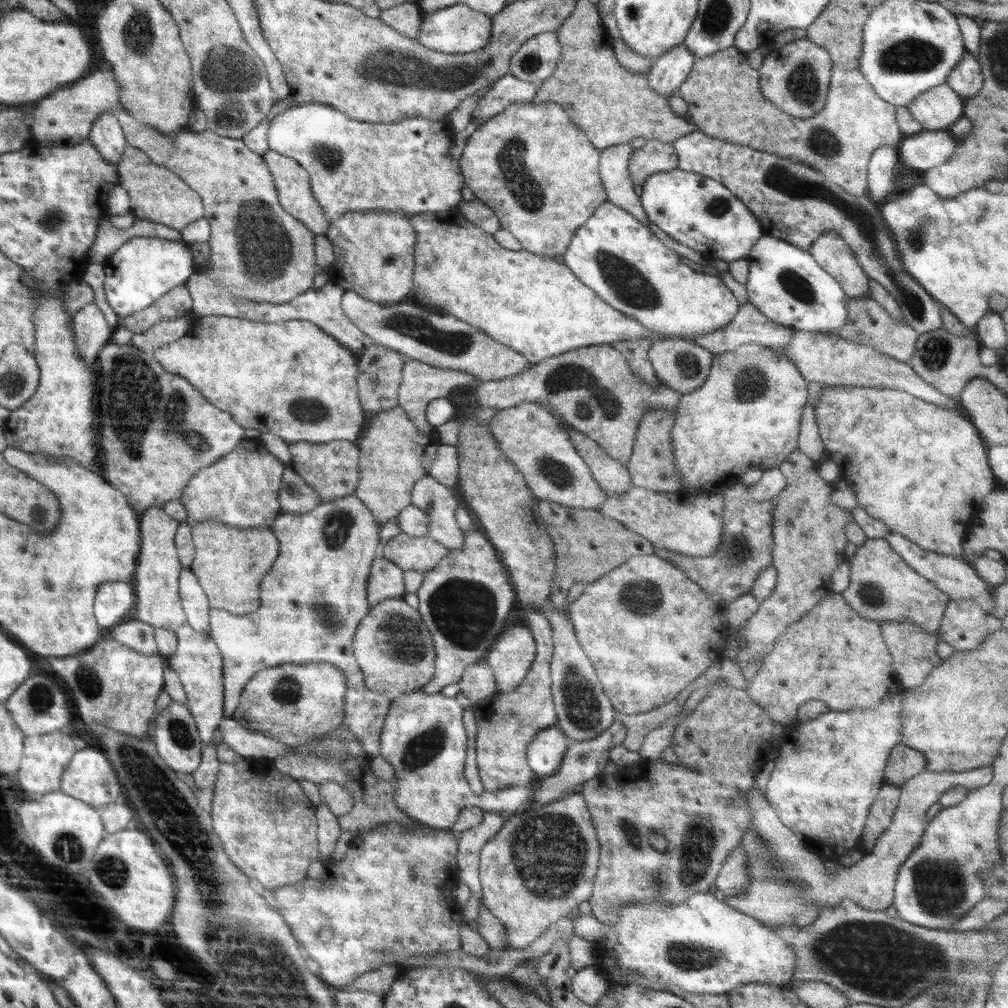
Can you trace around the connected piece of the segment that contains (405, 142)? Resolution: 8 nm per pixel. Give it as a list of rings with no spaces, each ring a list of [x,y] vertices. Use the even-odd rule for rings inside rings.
[[[306,103],[304,105],[295,104],[293,107],[284,110],[271,120],[267,128],[266,140],[270,147],[270,152],[278,153],[294,159],[310,177],[312,196],[322,208],[325,219],[332,224],[336,219],[341,219],[347,212],[366,211],[392,211],[408,214],[418,214],[422,212],[442,212],[456,208],[463,200],[462,188],[464,188],[464,177],[459,168],[458,162],[453,162],[449,158],[449,146],[454,130],[448,125],[444,118],[442,121],[426,121],[425,118],[406,118],[396,123],[362,123],[343,115],[338,109],[320,103]]]

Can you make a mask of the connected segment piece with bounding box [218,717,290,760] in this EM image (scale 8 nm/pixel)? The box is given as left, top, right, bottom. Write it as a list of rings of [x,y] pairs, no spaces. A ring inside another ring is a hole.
[[[230,717],[219,724],[222,742],[226,743],[240,756],[275,759],[289,752],[290,747],[276,739],[265,737],[262,733],[252,732]]]

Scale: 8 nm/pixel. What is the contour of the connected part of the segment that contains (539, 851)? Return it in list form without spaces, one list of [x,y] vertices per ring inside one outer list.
[[[575,790],[567,796],[562,796],[551,803],[540,805],[527,805],[517,810],[509,820],[507,820],[495,836],[491,837],[484,844],[479,856],[479,878],[483,892],[483,904],[491,911],[498,920],[504,925],[508,944],[506,949],[520,950],[532,944],[551,924],[554,924],[562,917],[567,917],[574,908],[581,907],[590,898],[593,893],[593,882],[599,867],[599,842],[593,823],[591,822],[590,812],[588,810],[584,797]]]

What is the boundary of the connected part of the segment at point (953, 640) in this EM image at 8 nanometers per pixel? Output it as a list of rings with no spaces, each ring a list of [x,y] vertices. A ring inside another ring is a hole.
[[[960,599],[949,602],[941,626],[940,639],[956,651],[971,651],[980,646],[987,634],[1002,628],[1002,623],[986,616],[976,602]]]

